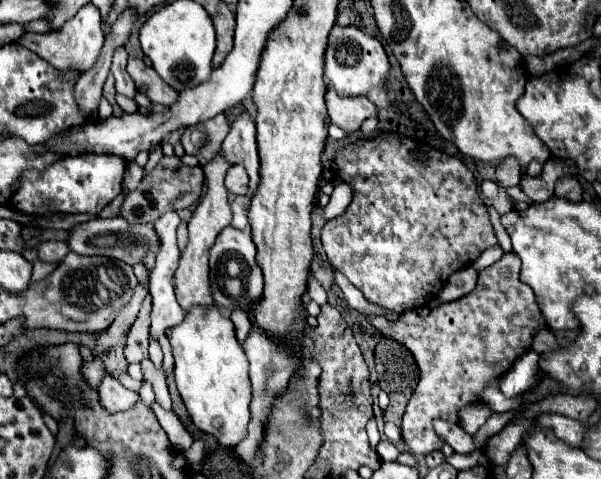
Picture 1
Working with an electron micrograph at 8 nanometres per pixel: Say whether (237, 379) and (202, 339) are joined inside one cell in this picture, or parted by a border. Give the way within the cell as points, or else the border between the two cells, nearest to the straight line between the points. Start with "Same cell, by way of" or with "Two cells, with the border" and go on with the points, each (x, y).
Same cell, by way of (218, 360)

